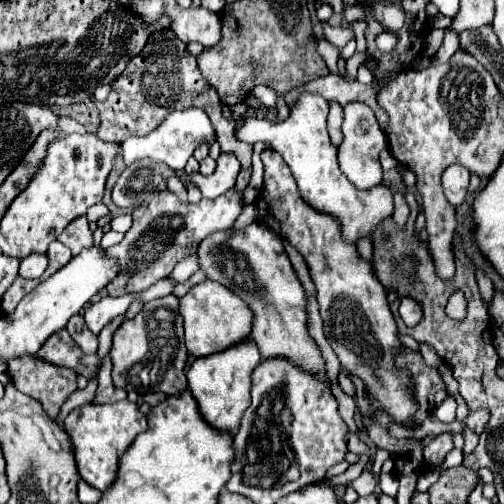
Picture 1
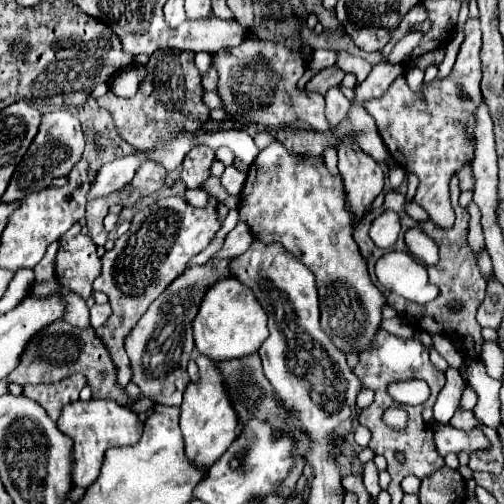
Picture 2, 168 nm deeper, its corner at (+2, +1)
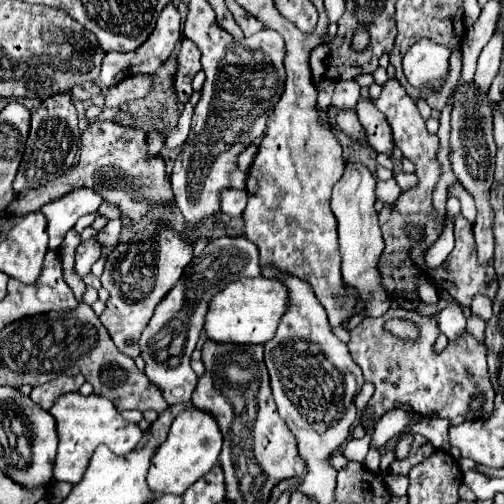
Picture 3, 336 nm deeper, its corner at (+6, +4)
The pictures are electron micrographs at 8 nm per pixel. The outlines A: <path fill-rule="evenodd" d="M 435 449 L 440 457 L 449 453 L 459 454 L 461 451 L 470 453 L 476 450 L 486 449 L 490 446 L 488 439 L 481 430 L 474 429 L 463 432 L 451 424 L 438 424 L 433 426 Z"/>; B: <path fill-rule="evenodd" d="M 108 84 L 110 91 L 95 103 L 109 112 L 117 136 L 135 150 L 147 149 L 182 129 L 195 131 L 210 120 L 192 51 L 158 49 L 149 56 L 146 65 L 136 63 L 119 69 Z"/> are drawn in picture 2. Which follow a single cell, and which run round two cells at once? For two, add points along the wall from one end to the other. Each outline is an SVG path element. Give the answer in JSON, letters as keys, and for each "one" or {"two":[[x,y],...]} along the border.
{"A":"one","B":{"two":[[144,65],[145,74],[133,94],[128,97],[121,97],[110,90]]}}

